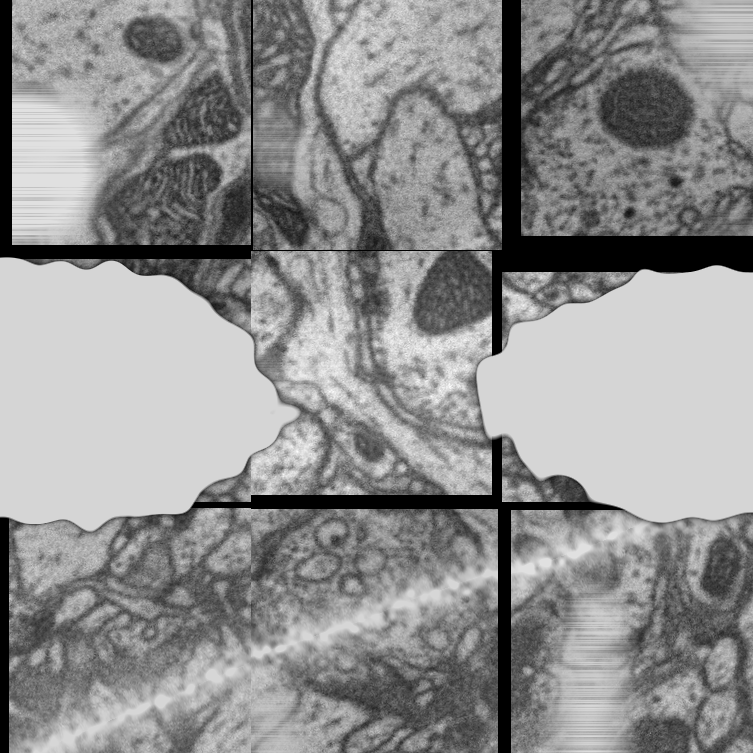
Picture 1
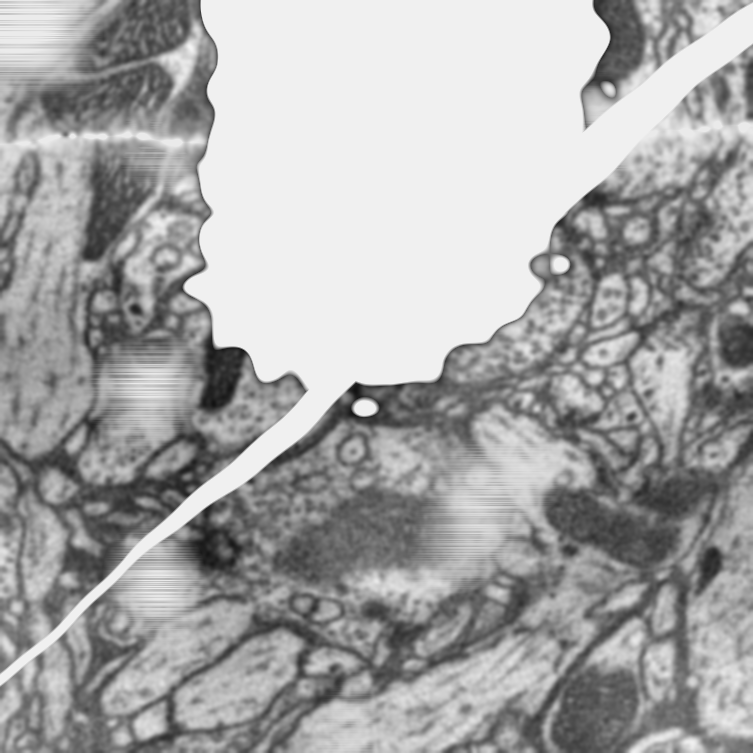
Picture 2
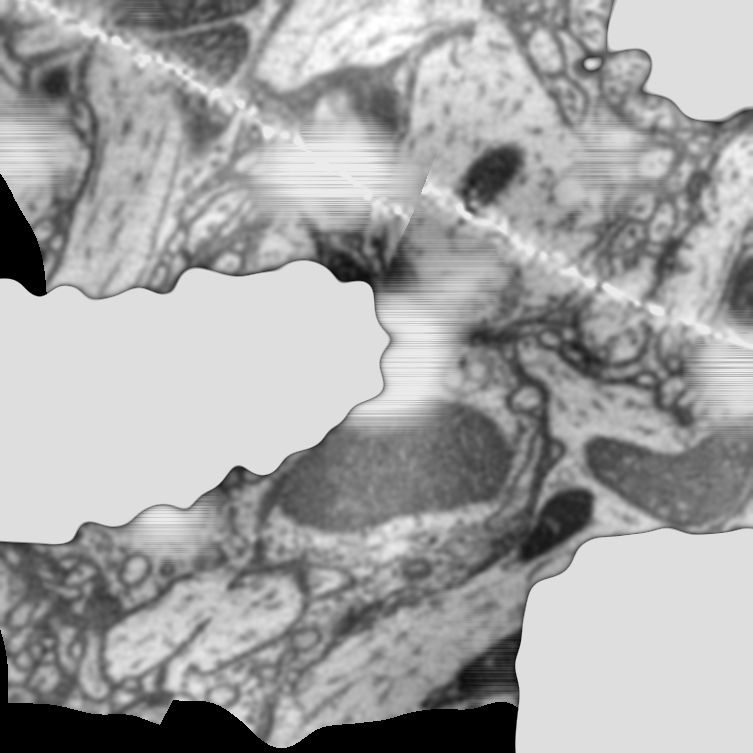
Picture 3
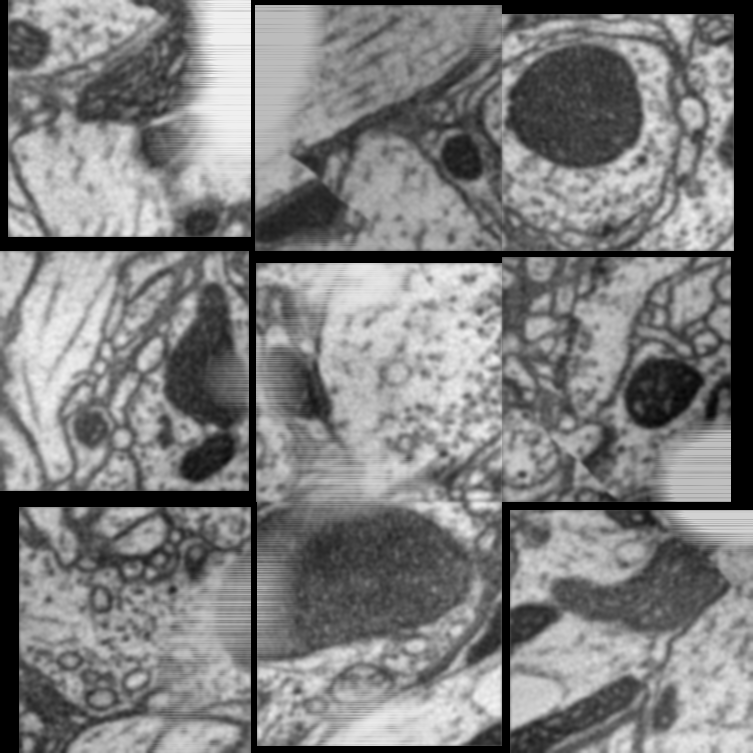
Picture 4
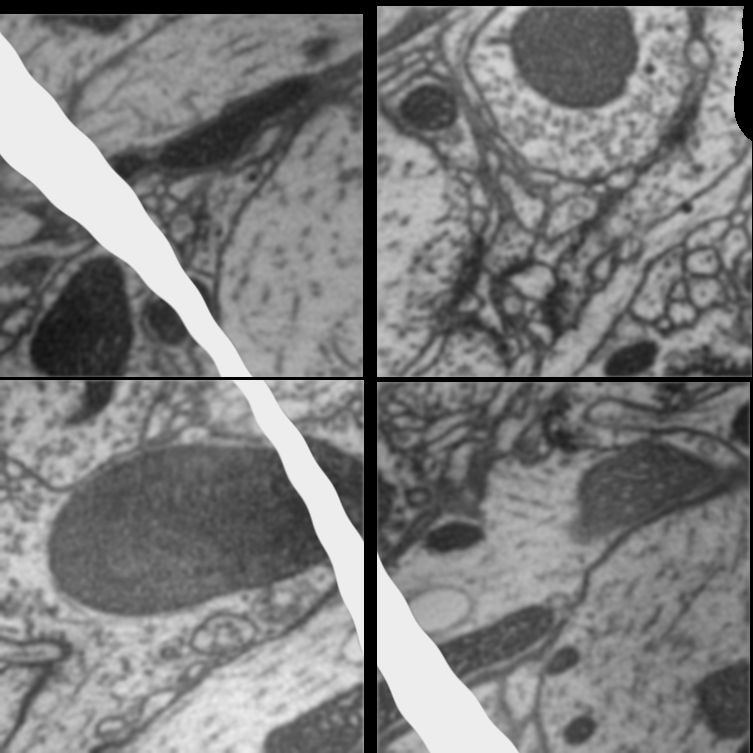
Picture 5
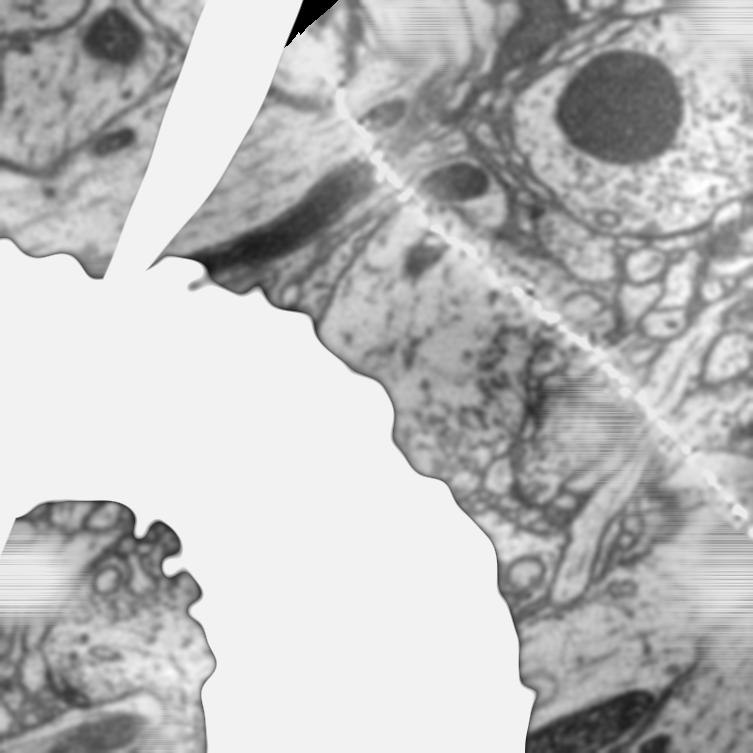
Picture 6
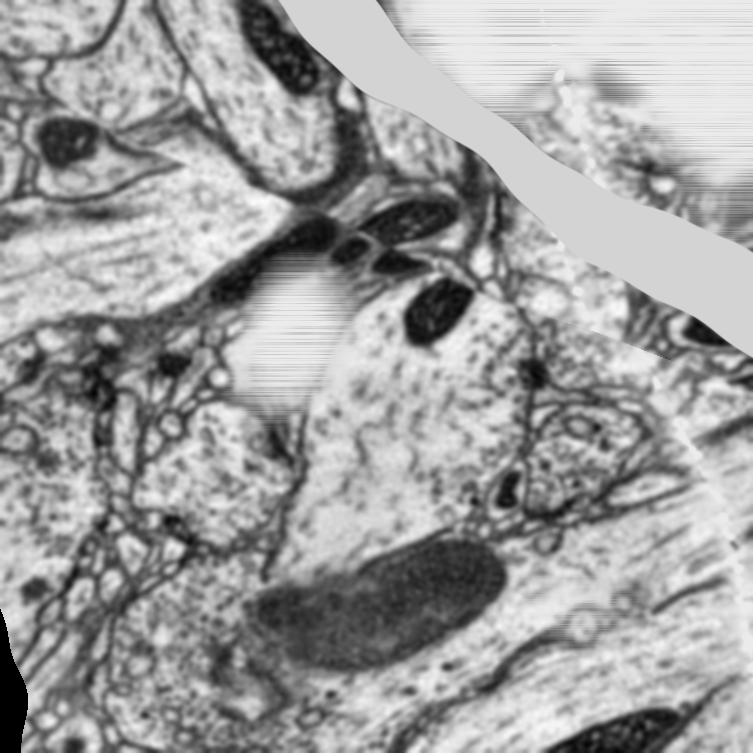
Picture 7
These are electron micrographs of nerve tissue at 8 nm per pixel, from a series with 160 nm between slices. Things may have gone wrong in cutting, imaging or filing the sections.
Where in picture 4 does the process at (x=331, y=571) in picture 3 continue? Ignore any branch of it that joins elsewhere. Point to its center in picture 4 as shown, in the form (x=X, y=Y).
(x=244, y=712)

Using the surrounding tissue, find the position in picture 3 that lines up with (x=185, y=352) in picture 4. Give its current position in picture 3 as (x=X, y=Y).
(x=244, y=267)

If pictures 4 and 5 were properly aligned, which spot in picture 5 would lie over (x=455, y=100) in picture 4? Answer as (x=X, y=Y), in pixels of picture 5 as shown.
(x=436, y=40)

